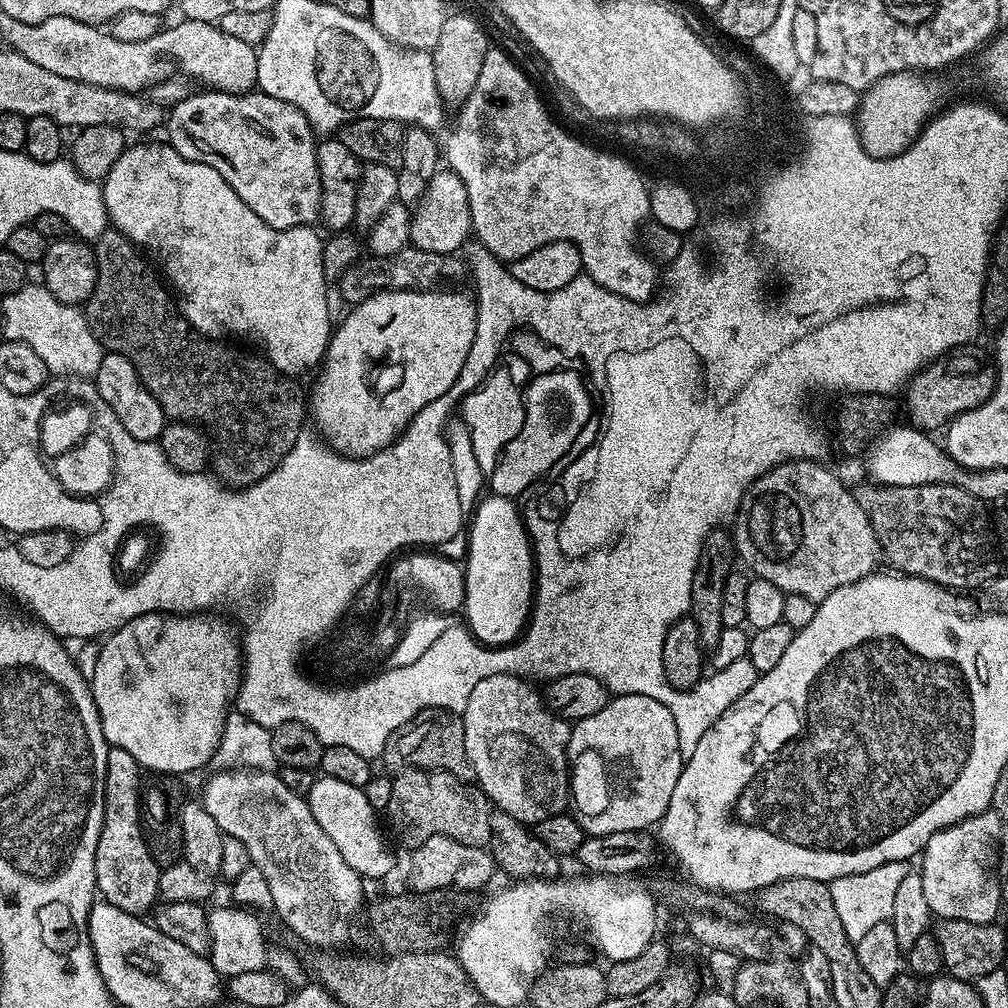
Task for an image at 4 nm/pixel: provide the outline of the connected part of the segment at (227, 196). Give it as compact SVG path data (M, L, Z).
M167 142L136 144L133 148L132 145L125 147L124 153L114 162L114 166L110 166L110 174L103 180L102 187L111 227L115 228L117 232L121 232L130 243L139 246L141 249L148 248L149 253L147 252L147 255L151 257L154 264L154 259L156 259L157 265L155 264L155 267L159 269L162 276L162 271L164 271L165 277L163 276L163 279L170 285L171 291L178 301L180 315L192 325L195 331L209 338L220 338L223 337L223 332L229 332L230 335L237 336L240 340L249 340L250 343L257 344L261 348L259 351L262 353L263 359L289 378L296 378L299 372L304 372L307 368L312 367L315 369L321 363L324 349L328 347L330 339L330 324L328 328L328 300L324 297L326 277L320 265L322 236L315 232L315 227L305 226L303 228L291 228L290 230L278 230L266 226L266 222L262 222L262 218L258 218L238 198L238 194L234 194L234 190L220 177L218 170L188 160L182 154L175 152L172 145Z

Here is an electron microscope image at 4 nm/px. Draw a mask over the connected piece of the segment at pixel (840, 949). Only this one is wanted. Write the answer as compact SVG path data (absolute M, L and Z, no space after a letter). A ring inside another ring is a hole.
M794 878L779 880L770 886L762 887L751 895L756 911L775 921L794 924L804 932L807 943L824 954L833 967L858 968L855 945L849 940L840 923L829 883L812 878Z

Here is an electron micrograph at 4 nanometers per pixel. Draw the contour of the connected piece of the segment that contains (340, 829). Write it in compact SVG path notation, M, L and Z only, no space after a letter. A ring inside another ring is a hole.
M326 775L317 777L308 791L308 805L315 821L329 835L346 864L363 879L382 880L393 866L393 858L386 852L380 828L376 822L375 808L370 806L363 788L350 786Z

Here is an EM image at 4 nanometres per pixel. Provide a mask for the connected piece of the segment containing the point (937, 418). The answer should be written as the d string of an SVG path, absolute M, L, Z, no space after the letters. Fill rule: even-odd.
M956 350L951 354L945 354L939 360L924 365L924 368L907 381L908 393L904 396L904 408L908 411L907 423L911 427L921 429L929 434L935 433L935 428L943 429L945 425L961 416L964 412L974 410L982 406L990 398L990 394L996 385L996 369L991 363L983 364L976 356L964 352L968 350Z

